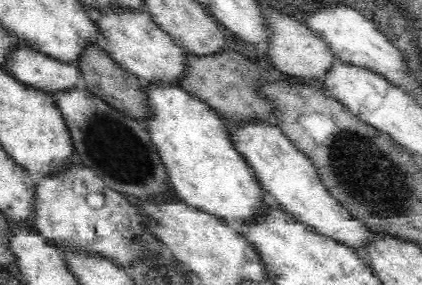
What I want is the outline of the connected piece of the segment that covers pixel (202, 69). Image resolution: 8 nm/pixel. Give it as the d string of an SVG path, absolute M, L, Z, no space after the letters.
M226 49L214 56L187 55L187 68L179 80L179 86L204 101L225 120L246 123L246 120L266 120L275 123L275 108L255 90L259 83L260 68L250 58Z

